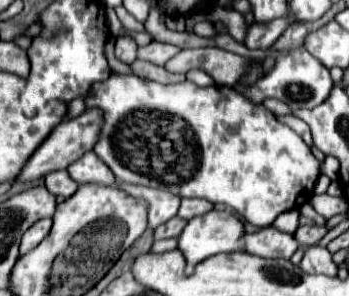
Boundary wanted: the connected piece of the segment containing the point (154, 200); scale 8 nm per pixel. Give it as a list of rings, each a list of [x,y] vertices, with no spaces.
[[[115,181],[113,185],[119,187],[121,191],[127,191],[127,195],[133,195],[135,199],[141,199],[147,203],[147,219],[149,219],[147,227],[149,229],[155,229],[161,223],[165,223],[177,215],[179,197],[175,197],[169,191],[151,189],[151,187],[143,187],[143,185],[123,185],[119,181]]]

